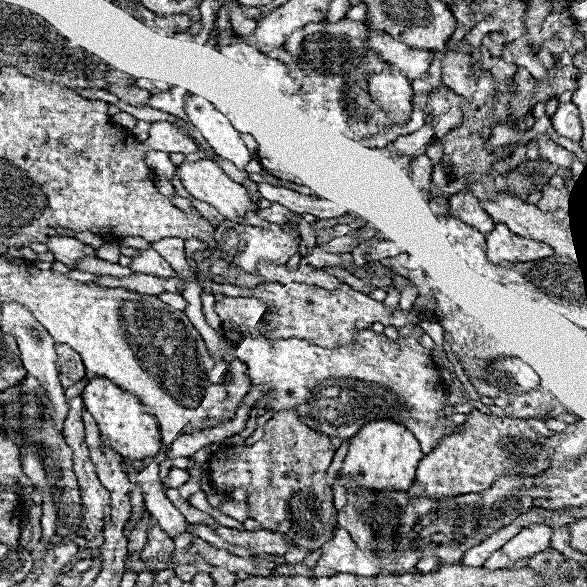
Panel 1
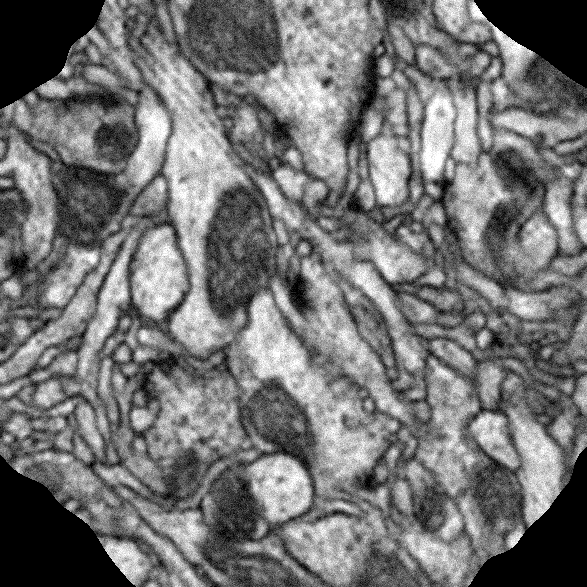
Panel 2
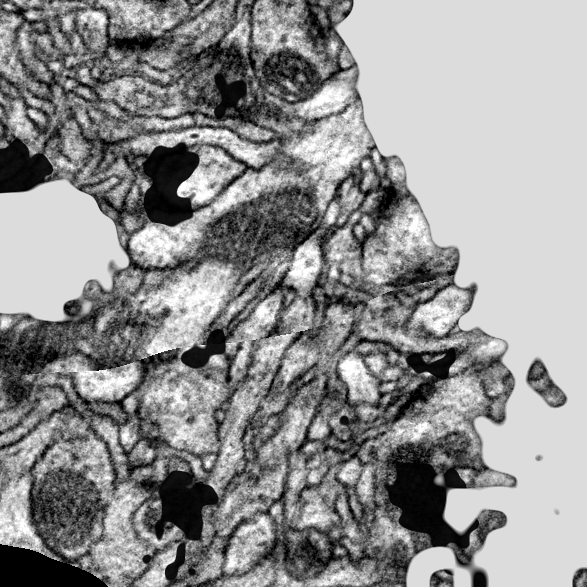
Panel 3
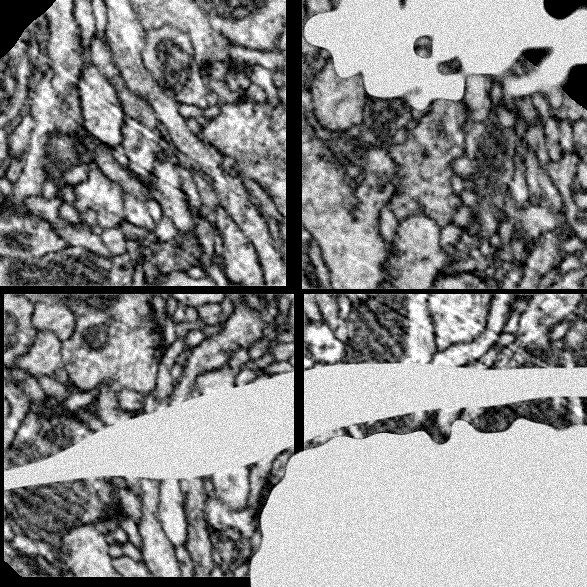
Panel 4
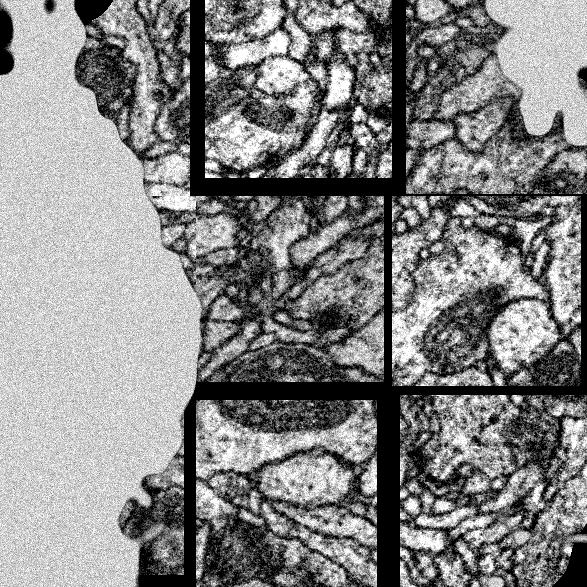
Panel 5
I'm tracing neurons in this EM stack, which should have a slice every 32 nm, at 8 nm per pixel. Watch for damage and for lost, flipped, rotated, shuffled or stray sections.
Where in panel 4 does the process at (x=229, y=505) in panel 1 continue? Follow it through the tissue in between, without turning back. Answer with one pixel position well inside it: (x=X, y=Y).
(x=462, y=165)

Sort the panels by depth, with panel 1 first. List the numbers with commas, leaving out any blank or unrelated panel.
1, 5, 2, 3, 4

